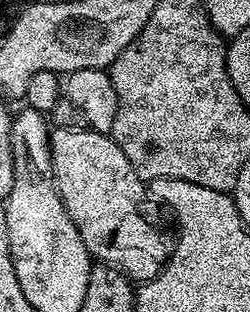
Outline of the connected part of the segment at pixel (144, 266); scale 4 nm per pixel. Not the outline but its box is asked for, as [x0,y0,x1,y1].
[50,127,168,282]

